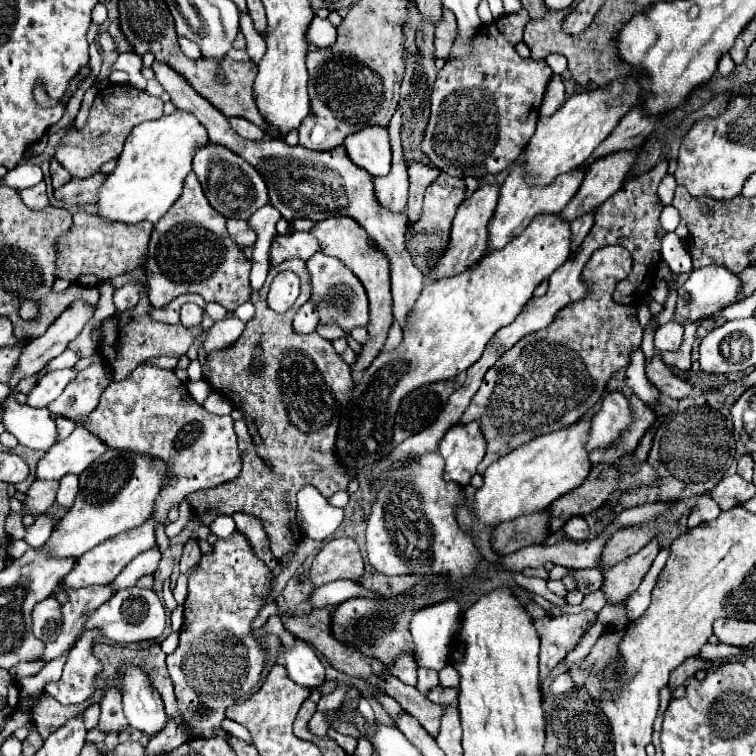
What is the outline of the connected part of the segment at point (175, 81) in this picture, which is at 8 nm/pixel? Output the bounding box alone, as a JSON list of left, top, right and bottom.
[151,60,425,326]

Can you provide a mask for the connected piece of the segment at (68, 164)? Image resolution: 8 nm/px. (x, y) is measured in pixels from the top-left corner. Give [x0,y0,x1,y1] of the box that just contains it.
[55,84,163,178]

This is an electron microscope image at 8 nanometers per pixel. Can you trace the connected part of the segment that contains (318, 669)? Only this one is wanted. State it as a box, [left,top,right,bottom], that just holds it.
[285,640,325,688]

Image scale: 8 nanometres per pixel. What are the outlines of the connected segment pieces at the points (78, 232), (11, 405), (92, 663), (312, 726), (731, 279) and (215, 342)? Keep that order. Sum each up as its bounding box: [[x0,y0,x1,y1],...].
[[55,212,153,288],[3,396,57,452],[45,630,103,704],[309,712,327,737],[675,266,741,322],[205,312,245,352]]

